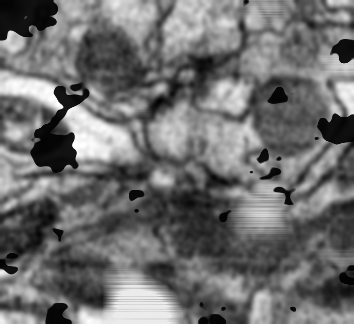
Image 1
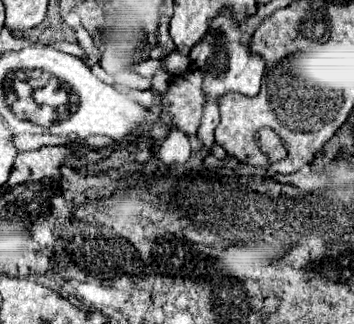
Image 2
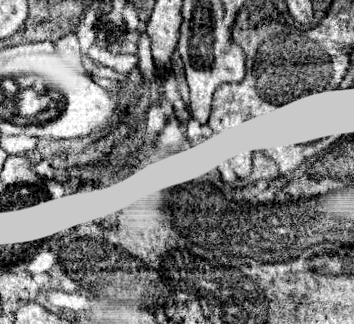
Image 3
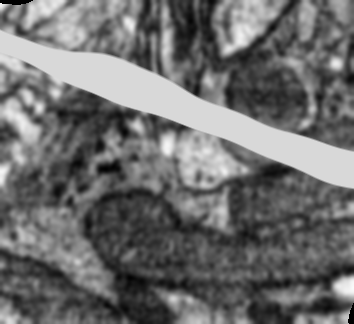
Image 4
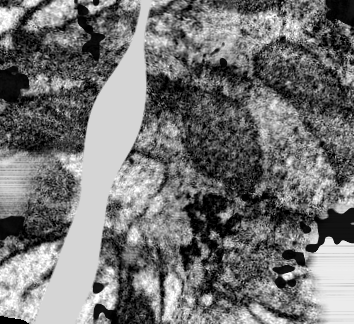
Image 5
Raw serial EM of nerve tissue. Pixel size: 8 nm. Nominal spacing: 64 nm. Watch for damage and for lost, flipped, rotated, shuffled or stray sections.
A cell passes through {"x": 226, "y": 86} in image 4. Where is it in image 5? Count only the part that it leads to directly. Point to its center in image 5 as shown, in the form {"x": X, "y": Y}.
{"x": 32, "y": 192}

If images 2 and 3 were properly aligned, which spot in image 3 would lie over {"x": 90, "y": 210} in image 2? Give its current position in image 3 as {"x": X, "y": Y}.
{"x": 95, "y": 231}

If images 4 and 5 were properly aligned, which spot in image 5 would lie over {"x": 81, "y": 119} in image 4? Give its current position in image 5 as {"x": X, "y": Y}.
{"x": 236, "y": 254}

